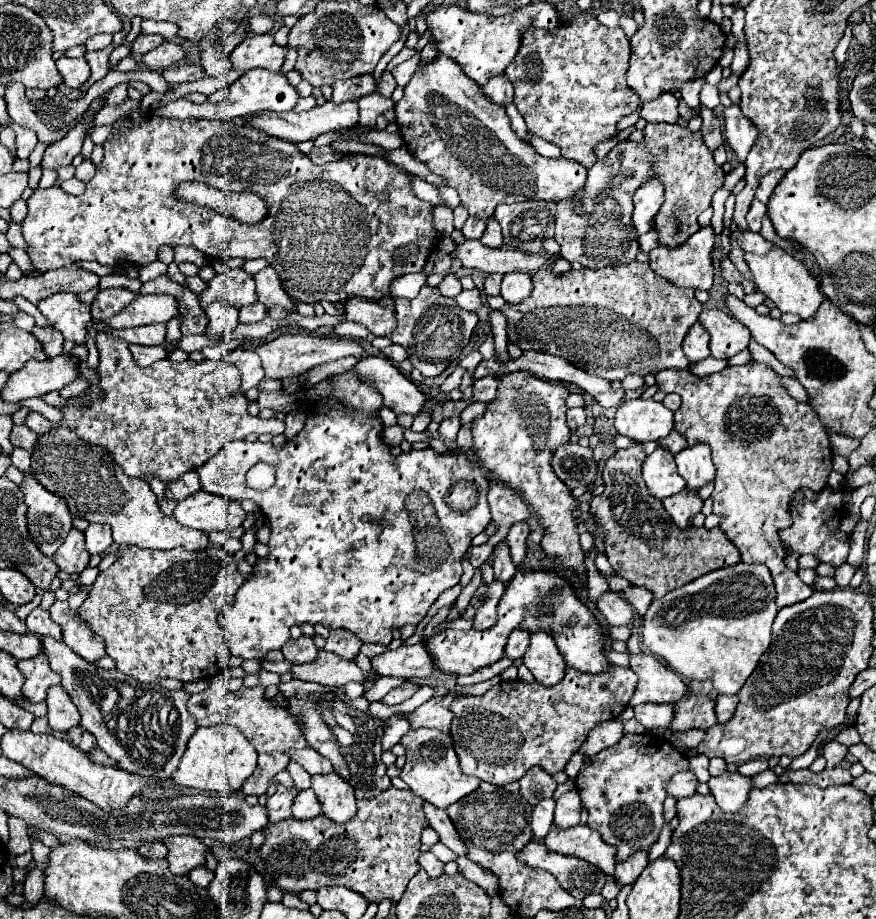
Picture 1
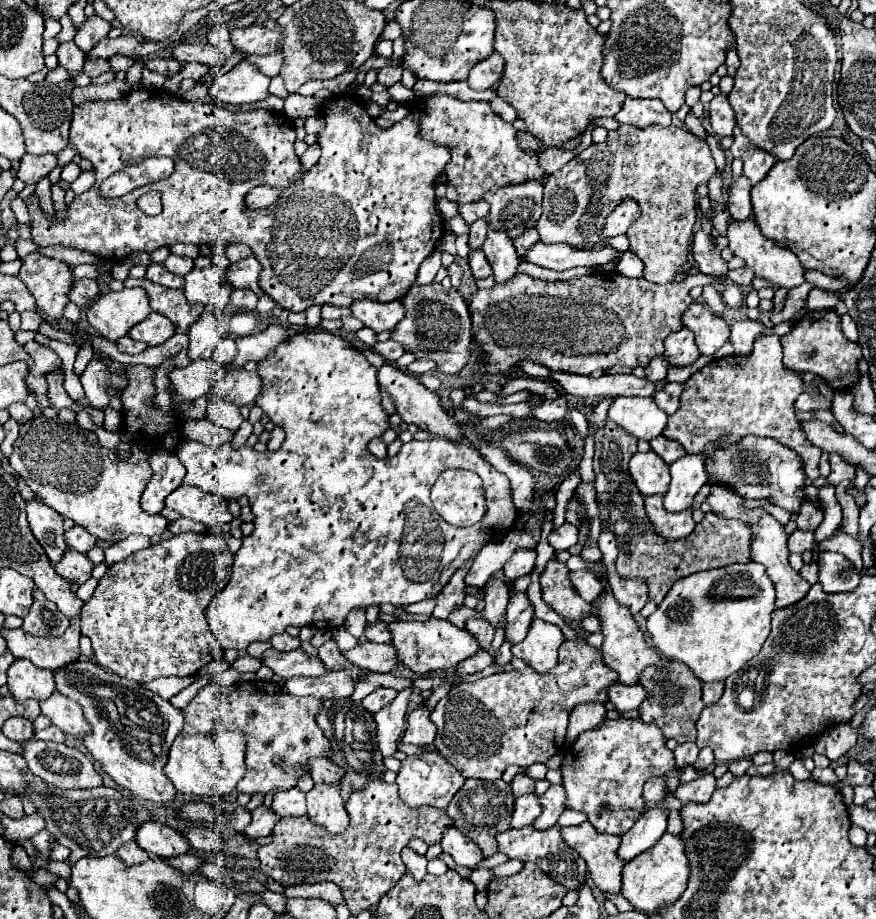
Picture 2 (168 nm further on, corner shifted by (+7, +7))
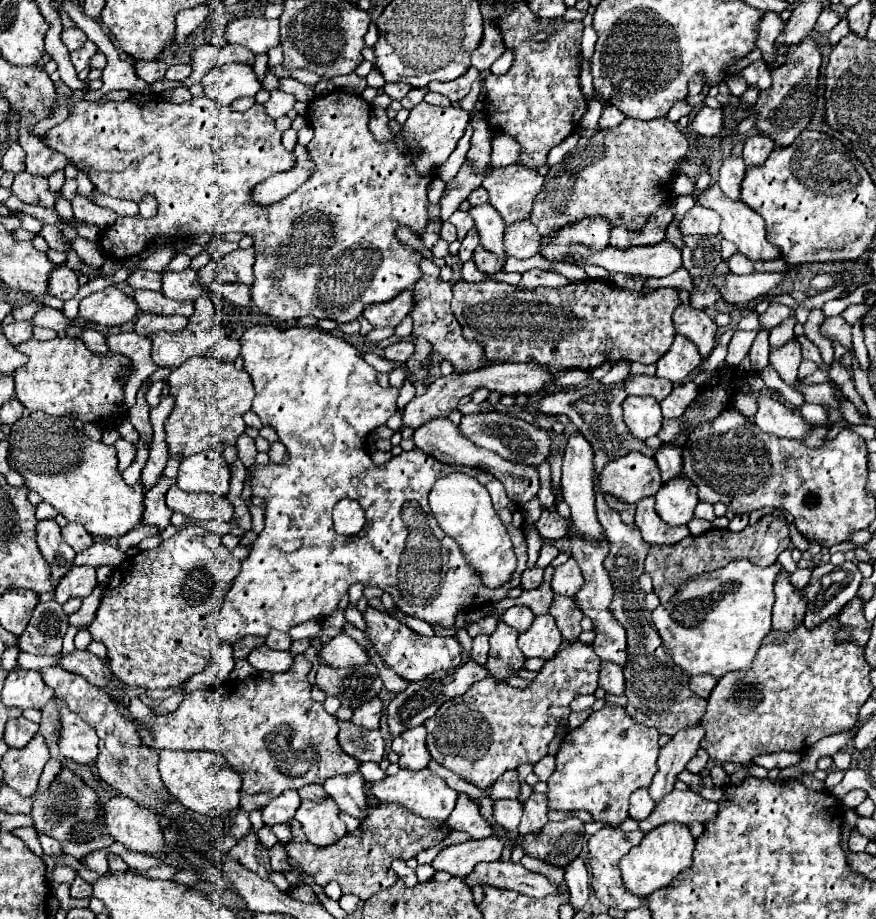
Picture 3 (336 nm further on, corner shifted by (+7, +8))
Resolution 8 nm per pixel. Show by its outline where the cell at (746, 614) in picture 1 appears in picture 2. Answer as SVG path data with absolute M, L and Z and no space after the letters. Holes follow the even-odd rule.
M734 563L710 571L700 571L688 575L674 583L670 593L658 605L658 609L648 617L648 631L652 635L654 647L668 659L676 659L690 667L690 671L700 681L724 681L738 669L742 669L762 647L770 633L770 613L774 607L776 593L774 583L766 575L760 563Z

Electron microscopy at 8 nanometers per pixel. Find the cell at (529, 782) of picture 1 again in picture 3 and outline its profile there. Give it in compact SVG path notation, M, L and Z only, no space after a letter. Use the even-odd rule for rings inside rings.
M516 770L504 772L504 776L500 776L500 780L496 780L496 784L492 784L492 792L490 792L492 800L518 798L518 796L520 796L520 784L516 778Z

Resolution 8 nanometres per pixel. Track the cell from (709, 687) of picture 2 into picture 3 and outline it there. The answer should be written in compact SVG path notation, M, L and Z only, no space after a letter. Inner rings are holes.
M702 674L702 676L692 676L690 680L690 688L694 694L698 694L700 698L708 698L712 688L716 686L718 678L716 676L710 676L710 674Z

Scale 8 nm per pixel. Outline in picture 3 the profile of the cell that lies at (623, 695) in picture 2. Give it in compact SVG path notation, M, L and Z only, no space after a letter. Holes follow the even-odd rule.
M602 662L600 688L604 688L604 690L610 692L610 694L624 696L624 674L622 674L622 668L616 666L616 664Z

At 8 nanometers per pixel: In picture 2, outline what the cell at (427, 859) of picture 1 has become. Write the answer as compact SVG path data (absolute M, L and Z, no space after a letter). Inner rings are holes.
M406 847L406 849L402 851L402 861L404 861L408 873L412 873L412 877L414 877L416 881L420 881L420 879L426 875L426 865L428 865L426 857L420 857L418 853L414 853L412 849Z

